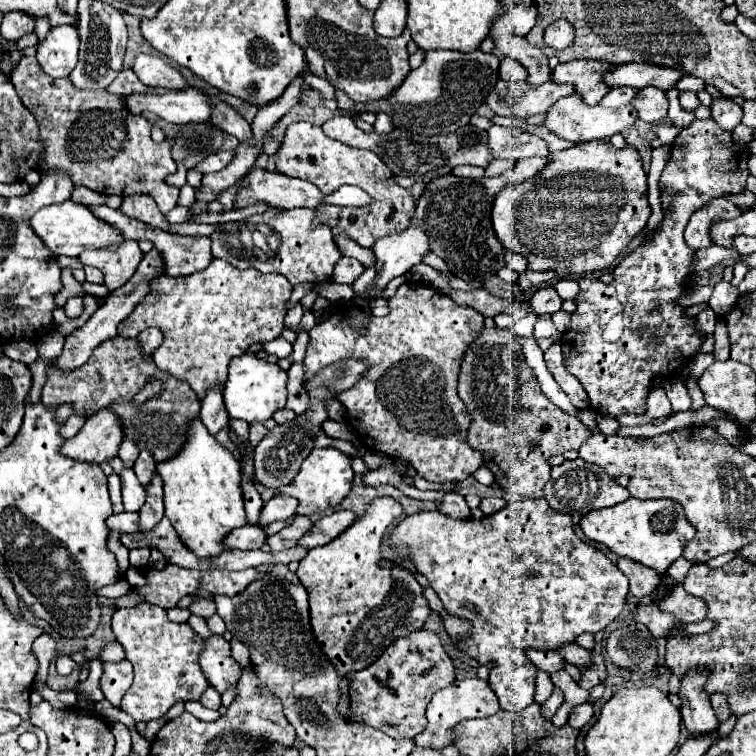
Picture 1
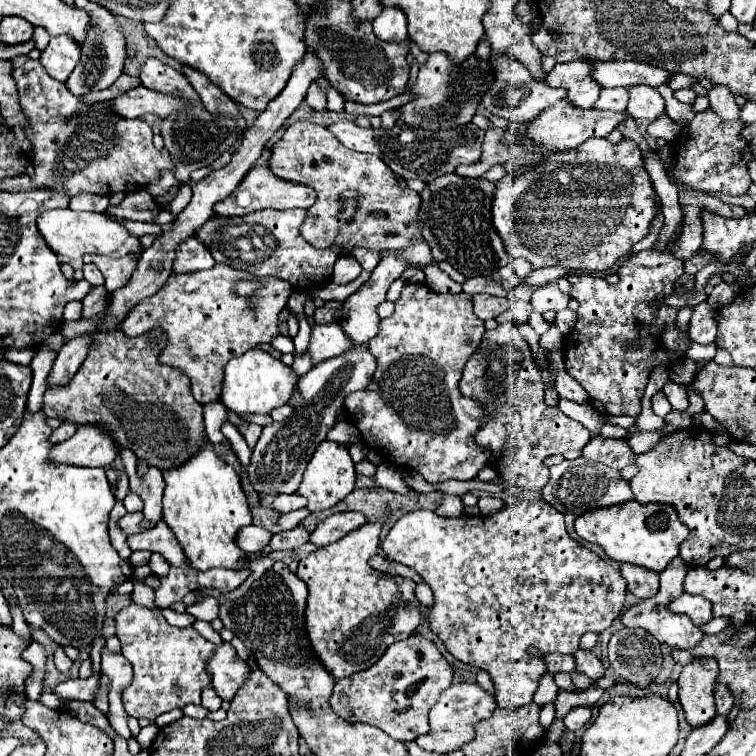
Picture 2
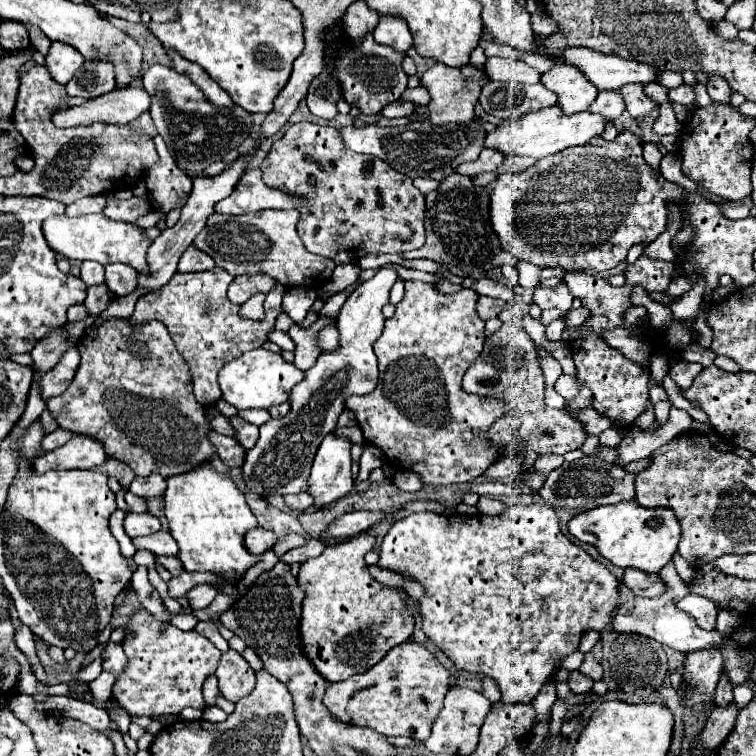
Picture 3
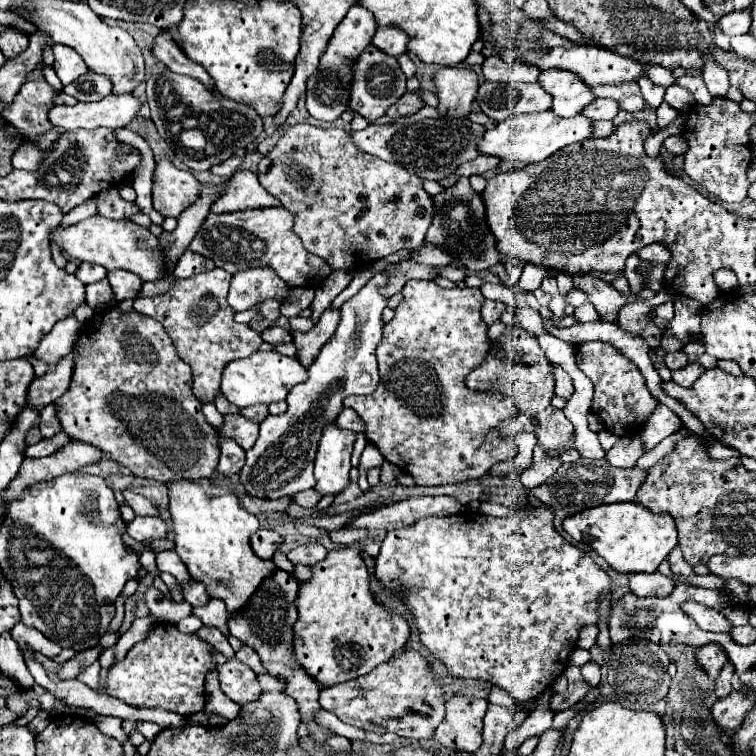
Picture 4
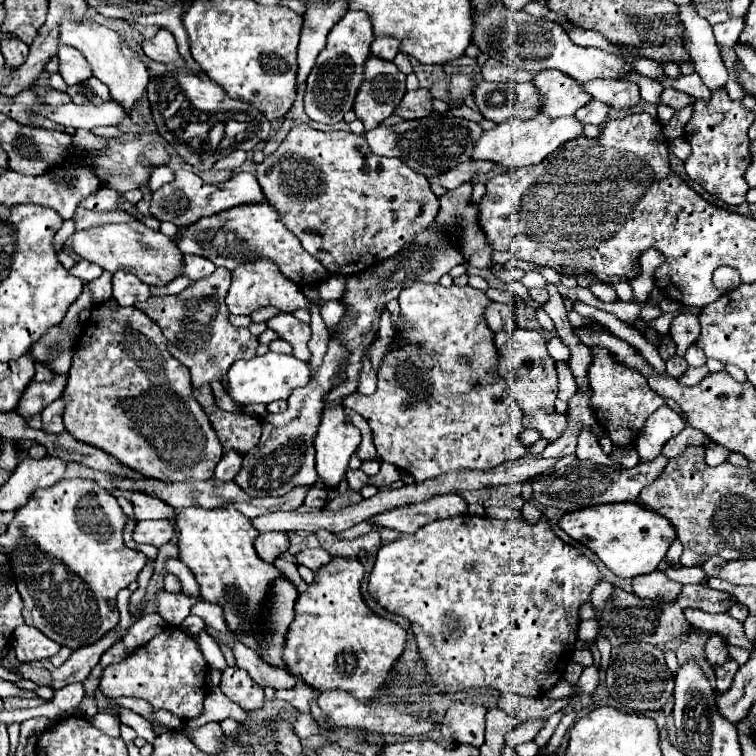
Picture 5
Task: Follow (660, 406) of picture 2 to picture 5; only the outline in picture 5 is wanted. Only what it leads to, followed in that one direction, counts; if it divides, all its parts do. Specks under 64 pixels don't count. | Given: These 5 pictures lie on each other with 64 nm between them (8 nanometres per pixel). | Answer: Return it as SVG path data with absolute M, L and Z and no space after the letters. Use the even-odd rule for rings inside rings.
M667 405L661 406L649 416L635 441L640 460L648 462L660 456L664 444L684 430L684 426L684 420L676 412L672 412Z

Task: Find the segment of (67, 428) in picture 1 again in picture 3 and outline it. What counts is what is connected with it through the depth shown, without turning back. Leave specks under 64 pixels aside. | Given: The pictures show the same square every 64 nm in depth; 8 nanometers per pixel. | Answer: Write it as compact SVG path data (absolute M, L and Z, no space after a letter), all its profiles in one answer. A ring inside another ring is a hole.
M58 428L58 430L54 430L54 432L50 432L50 434L44 436L42 448L44 448L44 452L50 452L50 450L66 444L70 438L72 438L72 432L68 432L68 430L64 430L64 428Z

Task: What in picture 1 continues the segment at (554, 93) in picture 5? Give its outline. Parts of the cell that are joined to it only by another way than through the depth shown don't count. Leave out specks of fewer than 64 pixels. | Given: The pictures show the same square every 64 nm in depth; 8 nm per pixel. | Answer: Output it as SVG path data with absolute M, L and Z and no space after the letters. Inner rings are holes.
M572 60L558 64L552 72L552 80L560 84L574 84L576 92L582 94L588 106L600 104L600 100L612 90L612 86L604 84L604 72L610 72L616 64L608 64L606 60Z

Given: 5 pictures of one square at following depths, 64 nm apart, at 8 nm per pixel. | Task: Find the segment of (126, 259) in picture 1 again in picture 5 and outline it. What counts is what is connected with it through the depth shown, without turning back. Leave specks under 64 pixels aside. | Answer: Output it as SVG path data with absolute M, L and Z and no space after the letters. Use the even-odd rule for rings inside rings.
M122 270L112 276L112 288L114 288L114 298L120 306L132 306L140 298L146 300L150 296L148 286L142 280L138 280L138 276Z

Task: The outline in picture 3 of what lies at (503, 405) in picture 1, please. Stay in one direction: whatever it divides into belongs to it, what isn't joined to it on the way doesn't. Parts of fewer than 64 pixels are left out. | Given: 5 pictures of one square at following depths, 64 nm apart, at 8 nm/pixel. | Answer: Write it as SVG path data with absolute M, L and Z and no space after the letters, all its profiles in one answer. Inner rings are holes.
M506 322L498 332L486 336L484 350L466 370L462 388L468 394L476 396L492 396L512 404L512 410L500 416L488 428L488 440L496 446L502 446L502 456L522 456L522 468L514 480L518 484L524 482L528 474L534 472L534 462L544 454L564 454L568 450L582 448L586 442L584 426L568 416L564 410L554 410L544 404L544 376L536 358L534 342L526 334L526 330L514 322Z

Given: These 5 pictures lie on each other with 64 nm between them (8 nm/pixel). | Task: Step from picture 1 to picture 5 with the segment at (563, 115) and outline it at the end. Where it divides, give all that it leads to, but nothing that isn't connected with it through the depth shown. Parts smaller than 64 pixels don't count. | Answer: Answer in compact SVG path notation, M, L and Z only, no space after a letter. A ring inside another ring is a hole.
M534 116L528 120L520 120L520 118L512 118L508 122L498 124L494 130L488 130L480 136L480 140L476 142L474 160L492 160L496 164L504 164L512 170L522 168L522 166L532 166L532 164L540 164L548 154L552 154L556 148L560 148L562 144L576 140L582 136L584 124L572 116L572 118L548 118L548 116Z

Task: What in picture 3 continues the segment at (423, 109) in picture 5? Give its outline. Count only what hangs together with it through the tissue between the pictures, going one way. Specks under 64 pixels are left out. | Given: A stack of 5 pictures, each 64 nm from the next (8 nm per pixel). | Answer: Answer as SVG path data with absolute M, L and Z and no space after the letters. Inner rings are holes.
M392 102L382 110L382 116L400 118L400 116L408 116L412 110L414 110L414 104L410 104L410 102Z

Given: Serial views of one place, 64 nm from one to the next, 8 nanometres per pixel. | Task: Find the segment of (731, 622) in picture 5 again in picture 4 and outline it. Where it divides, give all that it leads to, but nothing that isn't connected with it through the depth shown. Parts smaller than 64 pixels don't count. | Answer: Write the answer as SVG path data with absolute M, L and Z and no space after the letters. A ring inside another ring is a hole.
M686 600L682 604L682 610L704 630L710 630L710 632L726 632L730 634L732 632L732 626L730 622L726 622L718 610L710 608L710 606L704 606L700 602L694 602L694 600Z

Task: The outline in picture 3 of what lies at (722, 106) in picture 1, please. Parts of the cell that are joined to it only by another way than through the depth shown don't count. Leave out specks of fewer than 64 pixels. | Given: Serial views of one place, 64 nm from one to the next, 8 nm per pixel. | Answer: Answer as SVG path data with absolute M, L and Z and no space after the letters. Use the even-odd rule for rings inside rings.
M708 76L708 94L716 104L730 104L730 86L722 76Z

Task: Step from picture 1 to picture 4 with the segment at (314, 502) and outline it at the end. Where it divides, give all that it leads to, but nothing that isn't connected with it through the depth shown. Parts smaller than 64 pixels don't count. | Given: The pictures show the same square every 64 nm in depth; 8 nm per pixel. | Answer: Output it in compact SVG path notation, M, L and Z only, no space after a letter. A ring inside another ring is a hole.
M334 424L324 428L318 444L314 478L314 490L320 496L336 496L350 484L350 456L356 434L352 430L340 430Z

